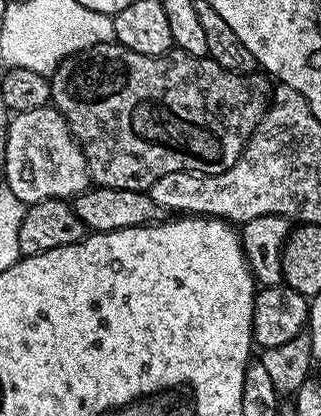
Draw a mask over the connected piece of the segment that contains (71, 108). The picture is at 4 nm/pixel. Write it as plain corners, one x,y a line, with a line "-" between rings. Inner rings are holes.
117,42
97,44
91,48
85,48
83,52
78,52
75,56
61,60
49,77
49,82
50,104
57,108
58,113
66,119
71,134
78,139
78,144
82,147
82,153
90,171
91,181
99,188
119,188
120,190
136,190
137,192
149,192
150,187
159,178
164,178
164,174
176,174
177,172
224,174
224,170
232,170
232,166
236,166
244,146
250,141
250,135
264,118
266,108
270,105
270,93
272,91
271,77
258,70
248,74
236,74
232,70
224,70
224,66
220,66
207,55
193,56
177,50
171,50
159,56
136,54
136,50
128,50

